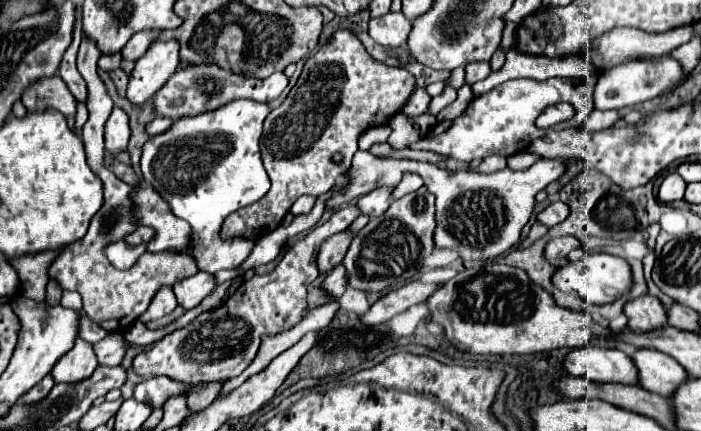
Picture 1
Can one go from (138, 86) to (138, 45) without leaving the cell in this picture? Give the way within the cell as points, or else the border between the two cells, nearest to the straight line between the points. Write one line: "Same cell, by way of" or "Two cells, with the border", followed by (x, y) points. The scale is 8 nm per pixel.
Two cells, with the border (136, 63), (137, 59), (142, 58), (142, 56), (146, 54), (146, 52), (148, 51), (148, 48), (151, 46), (151, 43), (155, 41)

